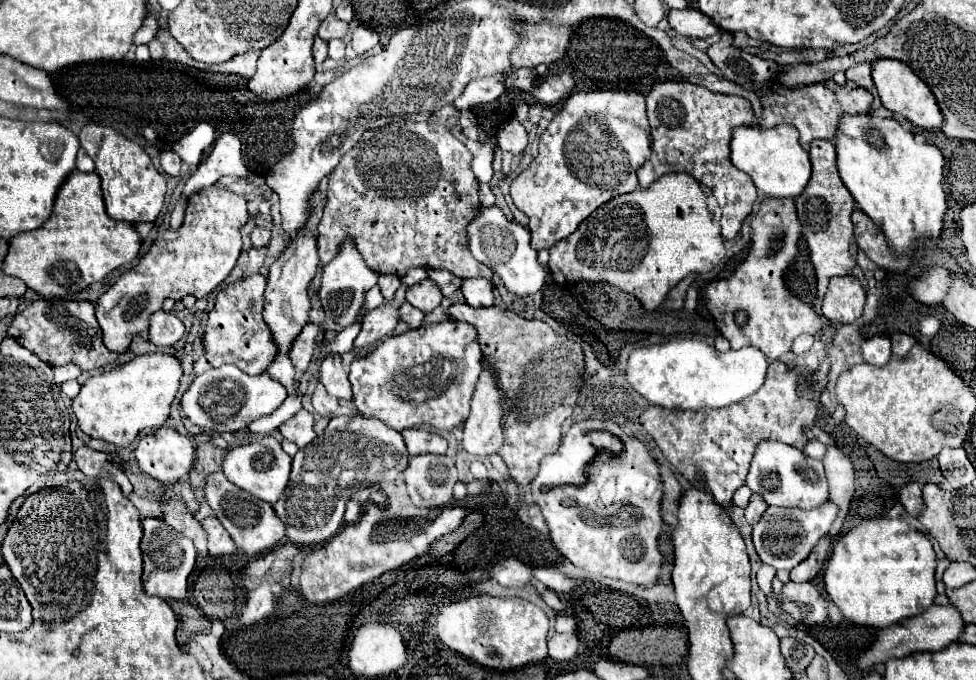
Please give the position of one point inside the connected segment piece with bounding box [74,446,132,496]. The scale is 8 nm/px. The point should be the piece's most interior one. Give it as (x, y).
(92, 463)

